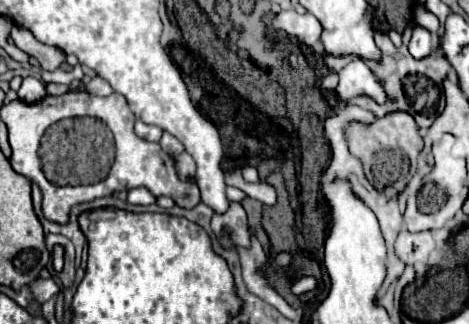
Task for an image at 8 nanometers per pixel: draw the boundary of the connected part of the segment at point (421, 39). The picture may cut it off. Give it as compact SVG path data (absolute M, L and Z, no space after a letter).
M416 24L412 30L412 40L410 40L408 48L410 48L410 54L414 58L428 56L432 50L432 34L426 28L422 28L420 24Z

